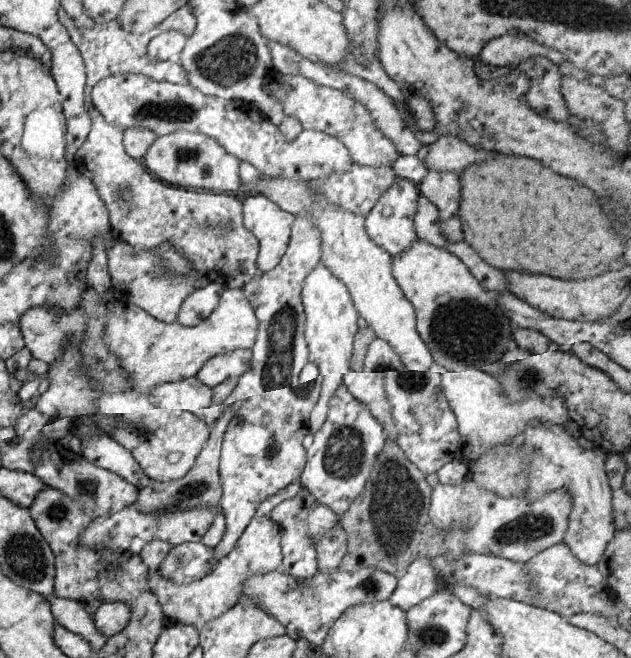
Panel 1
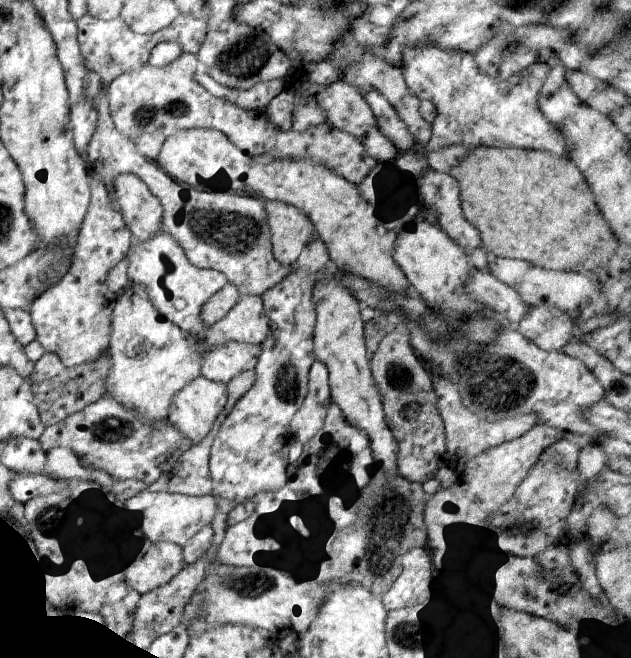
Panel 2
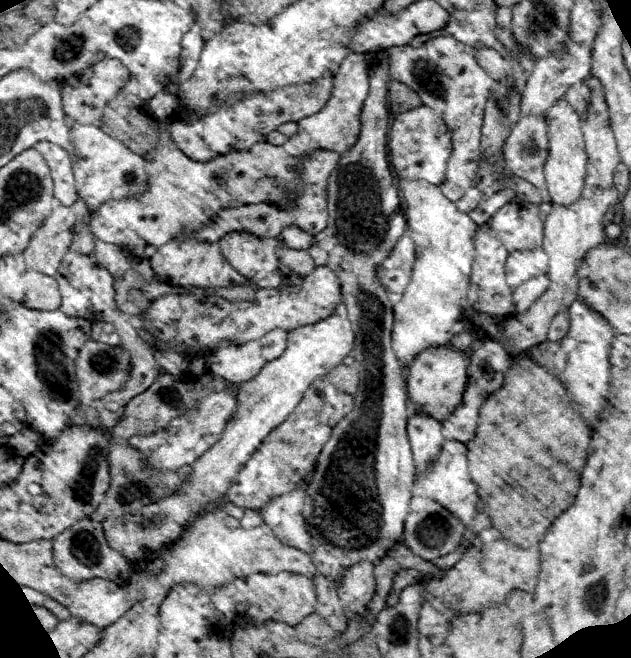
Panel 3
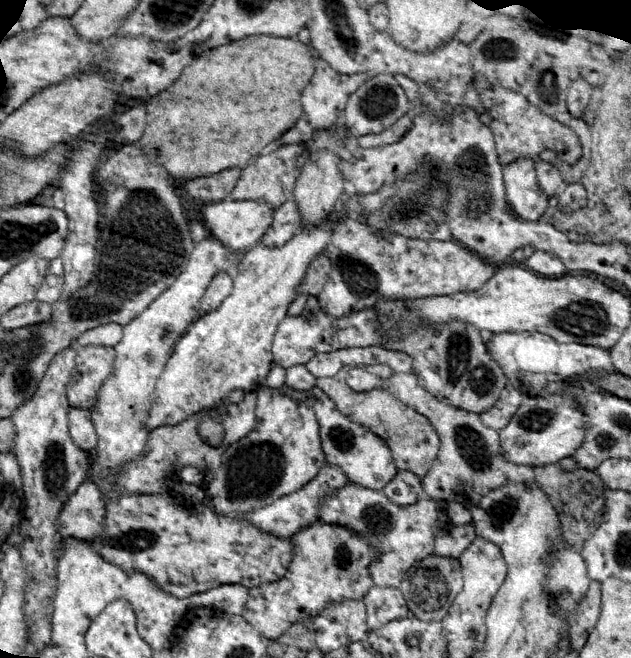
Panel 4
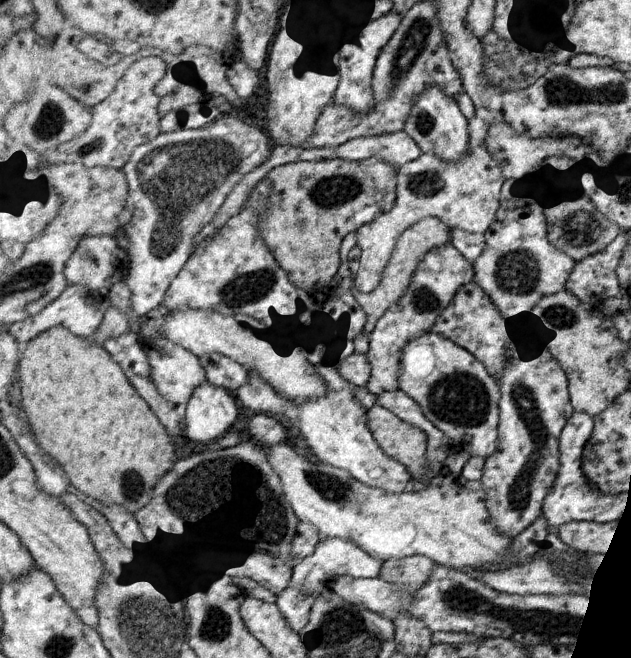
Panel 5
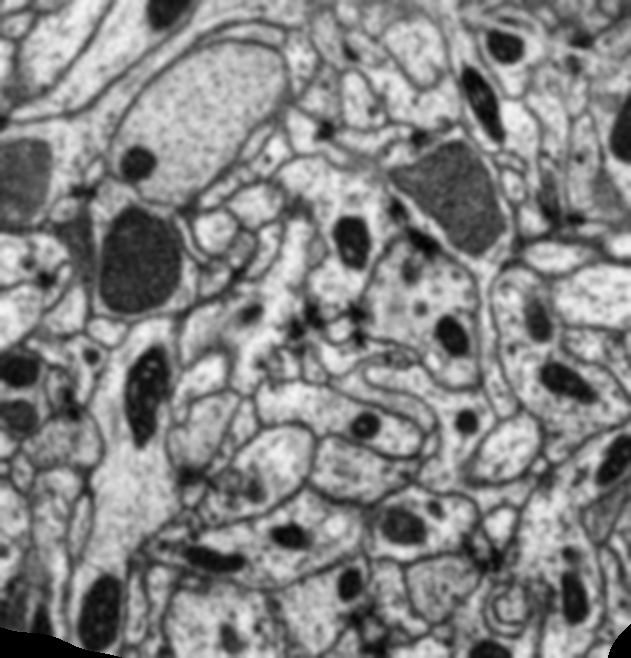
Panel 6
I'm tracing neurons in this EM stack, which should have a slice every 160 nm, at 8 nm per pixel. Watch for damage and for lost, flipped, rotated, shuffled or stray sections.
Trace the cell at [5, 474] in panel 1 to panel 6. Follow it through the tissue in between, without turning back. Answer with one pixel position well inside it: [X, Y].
[387, 590]

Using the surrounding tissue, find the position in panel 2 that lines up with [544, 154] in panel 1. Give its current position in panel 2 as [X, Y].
[556, 152]

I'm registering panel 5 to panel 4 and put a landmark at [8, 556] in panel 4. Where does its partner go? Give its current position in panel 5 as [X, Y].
[528, 647]

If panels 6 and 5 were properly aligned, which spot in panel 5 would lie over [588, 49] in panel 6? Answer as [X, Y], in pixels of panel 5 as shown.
[59, 35]

